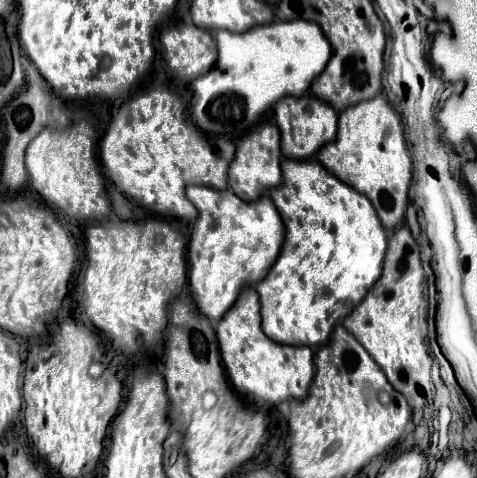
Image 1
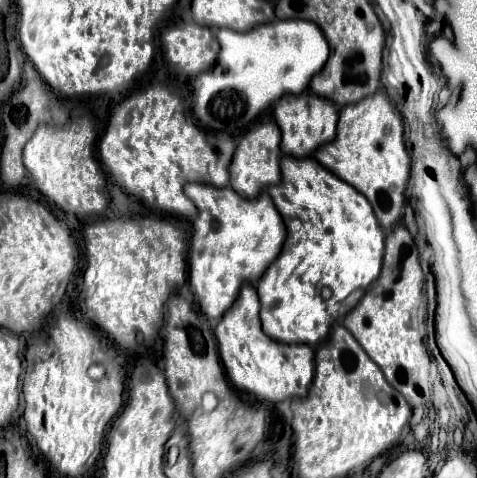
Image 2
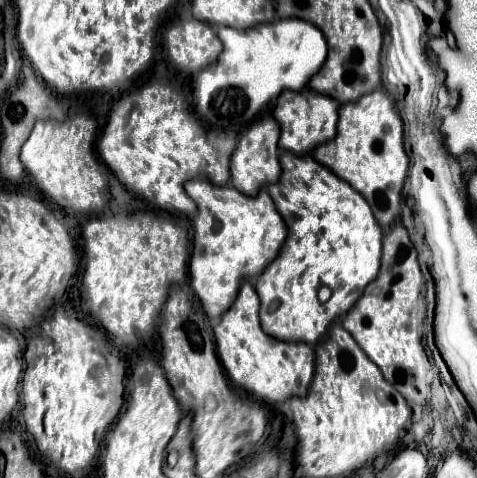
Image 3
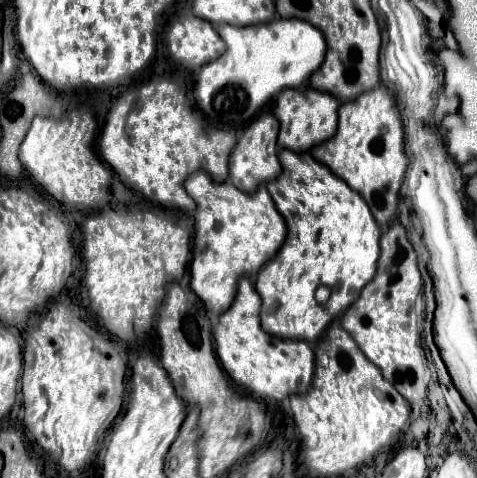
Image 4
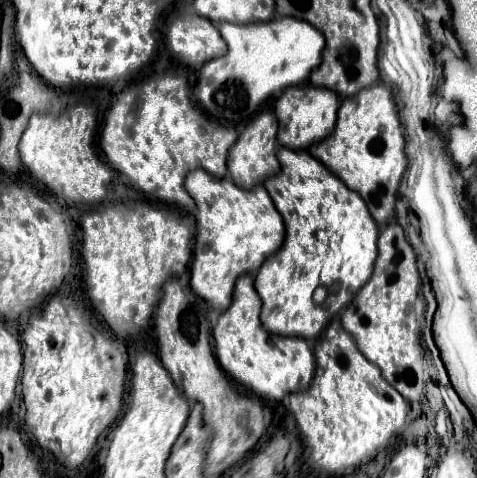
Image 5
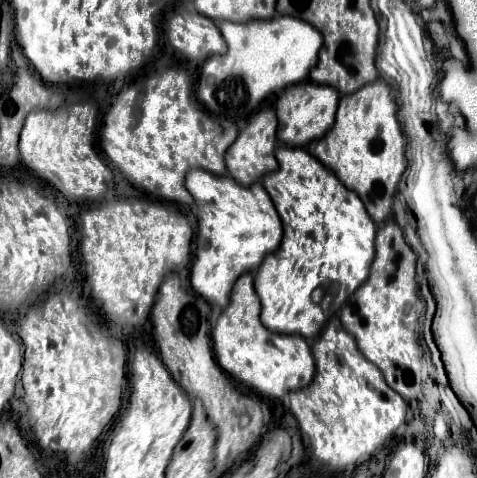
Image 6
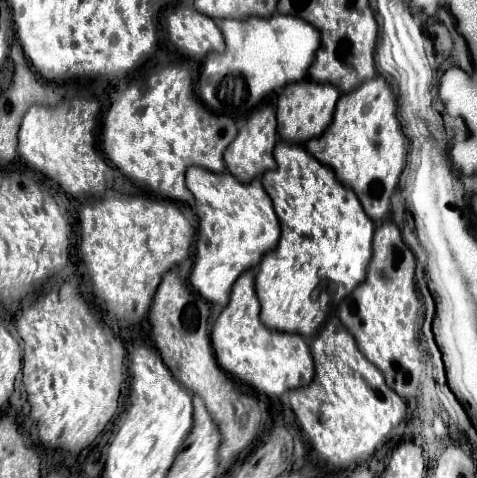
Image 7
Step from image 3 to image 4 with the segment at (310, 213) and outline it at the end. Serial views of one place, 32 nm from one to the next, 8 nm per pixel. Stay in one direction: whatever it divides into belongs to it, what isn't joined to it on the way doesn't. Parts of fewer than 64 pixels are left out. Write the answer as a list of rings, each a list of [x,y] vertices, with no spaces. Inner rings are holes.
[[[280,150],[282,172],[272,184],[266,184],[268,194],[272,196],[278,212],[282,214],[288,236],[278,250],[278,254],[268,260],[256,276],[256,292],[262,298],[262,328],[278,338],[296,338],[314,342],[328,328],[328,322],[344,312],[360,294],[360,290],[374,278],[376,260],[380,256],[380,228],[370,214],[368,204],[358,192],[352,192],[344,180],[334,176],[324,164],[314,160],[308,152],[288,152]],[[324,284],[330,288],[330,298],[326,304],[314,300],[314,290]]]

